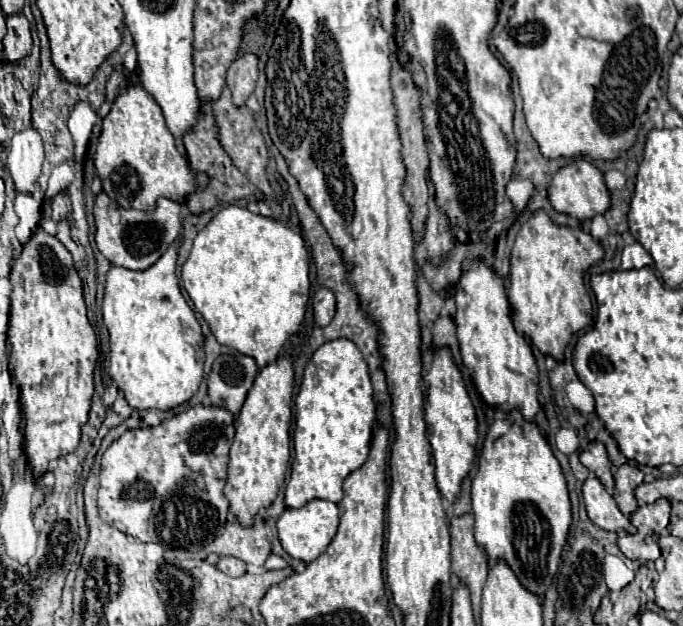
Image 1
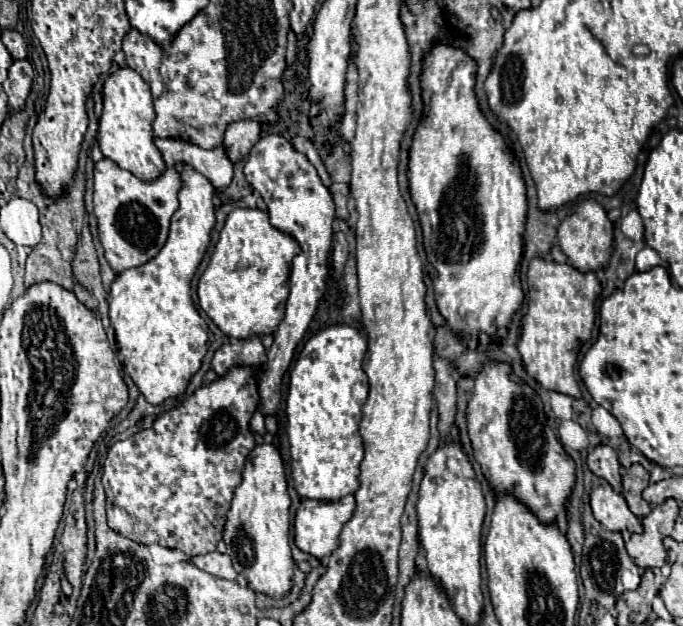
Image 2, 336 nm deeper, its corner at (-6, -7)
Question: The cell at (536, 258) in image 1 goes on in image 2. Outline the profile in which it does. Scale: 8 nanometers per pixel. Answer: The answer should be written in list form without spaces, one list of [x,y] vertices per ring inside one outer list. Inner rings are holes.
[[[534,258],[528,266],[528,312],[522,318],[518,350],[526,372],[546,390],[556,390],[580,398],[576,382],[576,362],[582,344],[592,336],[596,320],[596,298],[602,286],[594,272],[580,272],[568,264]]]

